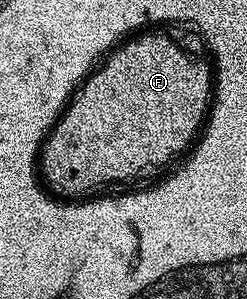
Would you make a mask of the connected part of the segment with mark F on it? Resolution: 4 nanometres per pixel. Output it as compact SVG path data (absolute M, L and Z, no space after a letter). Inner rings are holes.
M148 33L121 42L84 80L83 90L104 91L104 95L77 94L56 120L56 126L49 131L40 148L38 171L53 196L84 197L99 192L96 190L107 183L136 179L155 167L166 166L171 159L179 160L193 146L210 110L213 72L209 64L207 67L194 56L187 55L174 40L164 35L144 34Z

